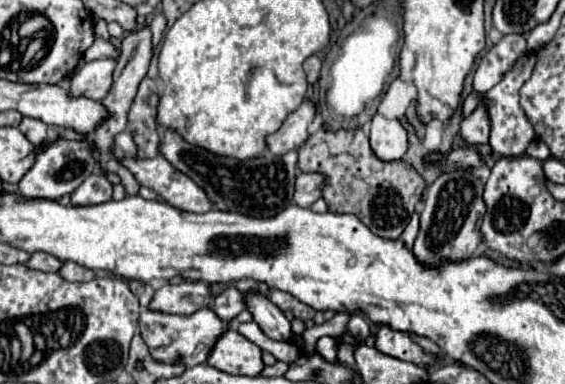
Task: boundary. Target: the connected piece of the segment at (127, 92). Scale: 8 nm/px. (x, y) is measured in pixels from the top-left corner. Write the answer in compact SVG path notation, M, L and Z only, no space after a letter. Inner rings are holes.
M143 26L141 30L133 30L121 44L121 56L117 60L117 68L115 68L115 74L113 74L113 86L111 86L111 92L103 98L101 104L107 104L107 112L111 112L111 116L107 116L107 120L103 120L103 124L99 124L99 128L95 128L93 132L93 140L95 140L95 147L99 153L99 164L103 172L113 172L121 178L121 184L127 192L127 196L135 196L139 192L139 184L135 182L133 174L123 168L111 154L111 144L113 144L113 136L123 132L127 128L127 112L129 112L129 106L135 98L135 92L137 92L137 86L139 82L145 78L147 74L147 68L149 68L149 62L151 62L151 56L153 56L153 44L151 44L151 30L149 26Z

